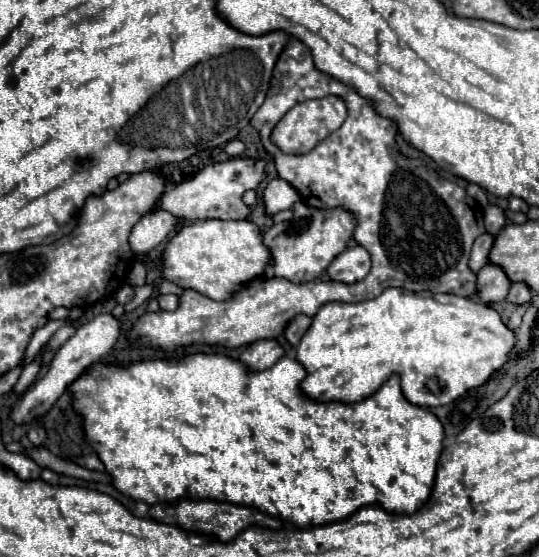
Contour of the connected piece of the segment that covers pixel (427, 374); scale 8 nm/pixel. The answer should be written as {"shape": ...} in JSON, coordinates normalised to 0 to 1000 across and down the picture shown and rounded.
{"shape":[[[722,515],[685,540],[603,544],[558,605],[547,627],[547,645],[570,666],[570,677],[555,695],[577,720],[659,724],[692,709],[729,670],[737,670],[755,720],[777,731],[814,731],[855,713],[863,702],[896,691],[911,670],[941,648],[941,634],[952,619],[955,598],[907,548],[833,526],[766,526]]]}

